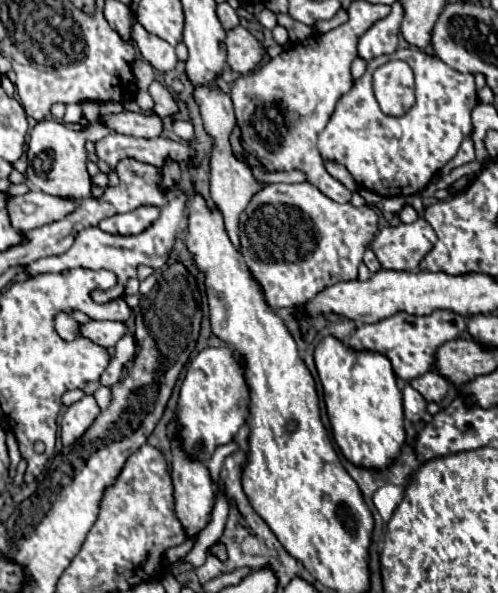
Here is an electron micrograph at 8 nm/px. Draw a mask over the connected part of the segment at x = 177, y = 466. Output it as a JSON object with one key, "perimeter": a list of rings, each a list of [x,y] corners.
{"perimeter":[[[172,437],[172,485],[174,485],[174,513],[184,527],[188,539],[196,539],[198,533],[210,523],[212,507],[216,497],[216,487],[210,481],[208,469],[202,463],[190,463],[190,459],[182,459],[182,451],[178,451],[178,443]]]}

